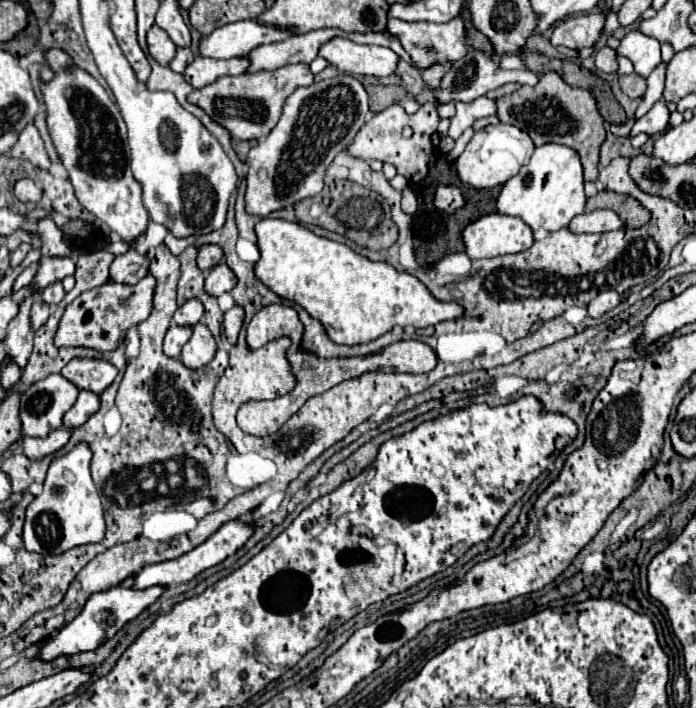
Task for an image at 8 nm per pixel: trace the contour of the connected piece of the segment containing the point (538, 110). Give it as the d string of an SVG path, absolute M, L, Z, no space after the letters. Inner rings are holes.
M546 72L540 74L536 86L522 86L514 94L498 98L496 106L498 106L498 118L506 124L512 124L528 132L536 146L554 142L574 148L582 158L584 180L586 182L598 180L600 146L606 140L606 128L602 116L596 112L596 102L592 100L592 94L588 90L572 88L556 72Z

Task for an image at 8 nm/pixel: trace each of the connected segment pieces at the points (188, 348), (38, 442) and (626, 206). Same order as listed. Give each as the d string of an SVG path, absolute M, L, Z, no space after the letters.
M196 324L192 338L182 348L180 360L188 368L196 370L196 368L206 366L214 358L214 354L216 354L216 342L214 342L212 332L208 330L206 324Z
M66 428L54 430L46 438L28 438L24 436L24 454L30 460L42 460L48 454L56 454L70 440L70 432Z
M598 192L594 198L586 202L586 210L598 210L598 208L610 208L614 212L620 212L624 216L624 222L628 228L640 228L648 224L650 220L650 210L646 210L636 198L618 194L618 192Z

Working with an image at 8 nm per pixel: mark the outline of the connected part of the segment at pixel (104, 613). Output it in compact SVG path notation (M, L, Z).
M116 586L98 594L92 594L88 604L82 608L80 616L76 616L72 622L68 622L64 628L60 628L52 642L46 644L40 650L40 658L42 660L54 660L56 656L62 654L76 654L76 652L86 652L86 650L94 650L100 644L104 644L108 638L112 638L126 622L134 620L138 614L142 614L150 604L154 604L160 594L164 592L164 586L152 586L152 588L124 588L124 586Z

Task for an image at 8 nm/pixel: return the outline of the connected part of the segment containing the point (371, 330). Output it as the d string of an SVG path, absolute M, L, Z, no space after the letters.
M262 218L260 222L256 222L254 230L260 248L260 258L254 264L256 278L280 298L302 306L314 320L318 320L324 326L328 338L336 344L356 346L380 338L382 334L390 332L394 326L426 328L442 320L452 320L462 316L462 306L458 306L456 302L438 302L436 298L432 298L428 288L414 276L398 272L386 262L372 262L366 256L356 254L346 244L316 236L298 222L288 222L282 218Z

